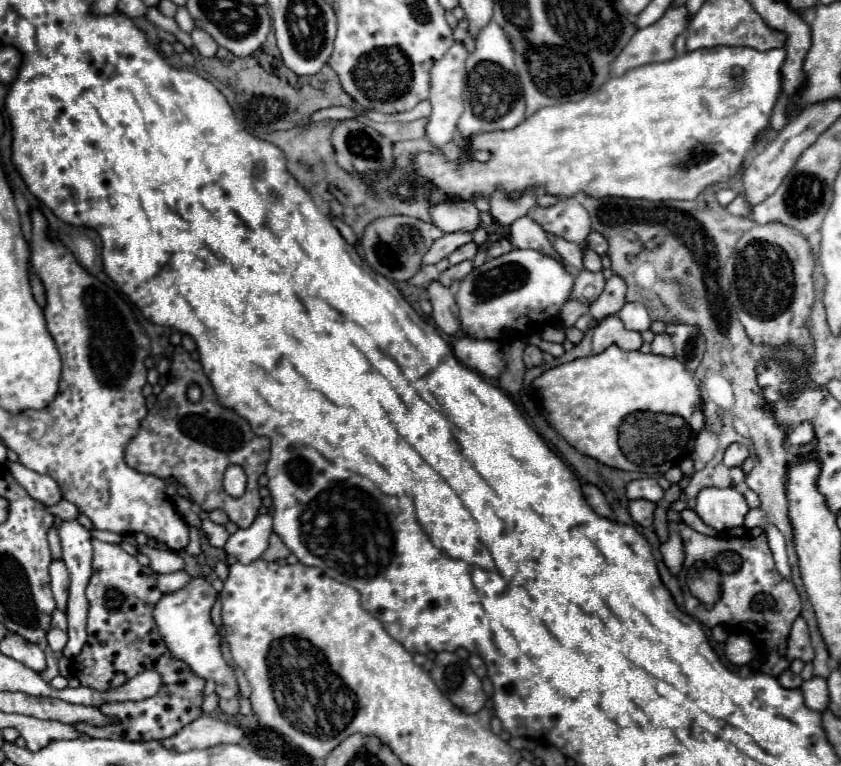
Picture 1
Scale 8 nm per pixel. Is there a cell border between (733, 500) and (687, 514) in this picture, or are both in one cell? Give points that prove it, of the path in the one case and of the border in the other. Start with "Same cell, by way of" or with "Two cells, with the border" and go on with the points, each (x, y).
Two cells, with the border (692, 505), (694, 511), (696, 511), (706, 525), (720, 532)

